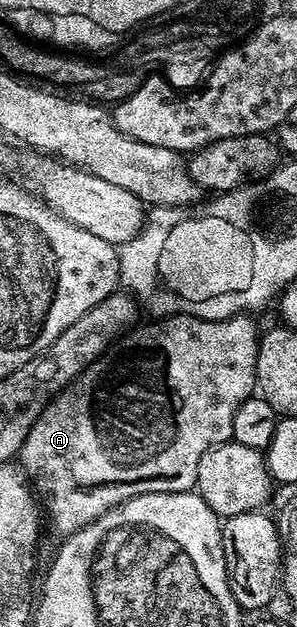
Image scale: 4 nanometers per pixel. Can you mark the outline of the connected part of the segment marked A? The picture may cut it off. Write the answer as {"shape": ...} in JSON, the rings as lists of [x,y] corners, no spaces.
{"shape":[[[169,315],[161,321],[158,325],[145,325],[142,329],[134,328],[132,331],[126,332],[124,335],[117,338],[96,361],[91,362],[85,368],[84,373],[73,382],[67,389],[61,390],[45,410],[39,415],[39,419],[31,427],[31,431],[27,435],[27,439],[23,443],[21,452],[19,454],[19,465],[23,470],[26,478],[31,482],[31,488],[39,498],[39,504],[47,514],[47,525],[54,529],[55,532],[61,533],[60,535],[68,535],[79,531],[83,527],[90,525],[95,518],[102,517],[108,509],[113,509],[117,505],[121,505],[127,499],[138,497],[139,495],[147,495],[148,493],[188,493],[197,484],[197,472],[199,471],[199,459],[203,459],[203,455],[207,455],[209,449],[215,448],[216,445],[224,445],[226,441],[233,440],[233,420],[235,419],[235,411],[239,411],[239,407],[248,397],[254,396],[257,387],[257,343],[259,340],[259,328],[252,321],[252,316],[238,315],[236,317],[229,317],[226,321],[208,321],[202,317],[187,317],[184,315]]]}

